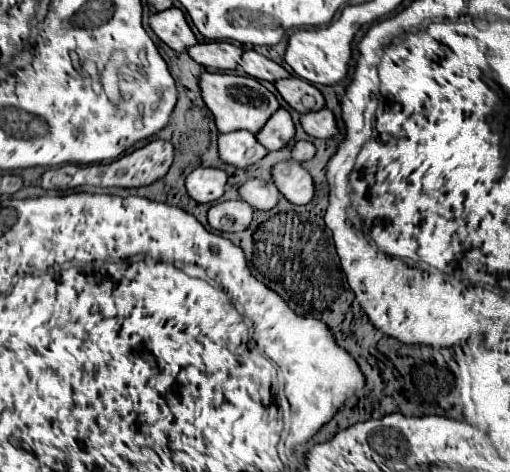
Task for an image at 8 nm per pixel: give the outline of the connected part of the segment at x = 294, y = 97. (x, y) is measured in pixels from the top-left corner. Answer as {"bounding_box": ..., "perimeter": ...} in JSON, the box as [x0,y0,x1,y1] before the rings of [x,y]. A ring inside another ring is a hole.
{"bounding_box":[274,77,324,113],"perimeter":[[[288,77],[288,79],[280,79],[274,83],[276,91],[282,95],[282,99],[296,109],[298,113],[308,113],[308,111],[318,111],[324,107],[324,97],[322,93],[310,85],[304,79],[298,77]]]}

